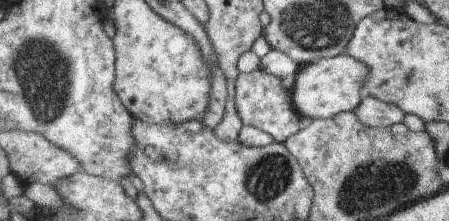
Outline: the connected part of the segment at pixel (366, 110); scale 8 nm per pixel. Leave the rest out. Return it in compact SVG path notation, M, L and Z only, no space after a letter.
M371 95L364 96L356 113L360 121L371 129L400 124L405 120L406 114L400 106L382 101Z

